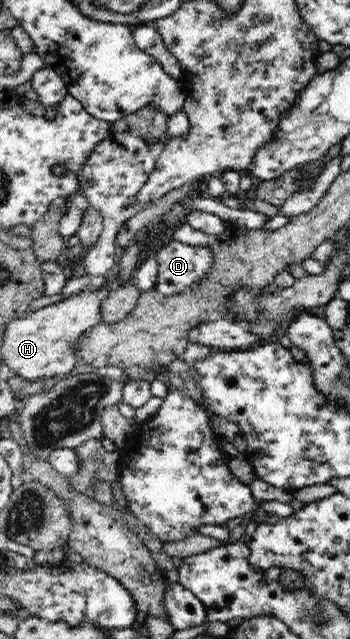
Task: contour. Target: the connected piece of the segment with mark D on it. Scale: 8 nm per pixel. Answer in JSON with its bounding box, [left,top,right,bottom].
[155,240,212,296]

